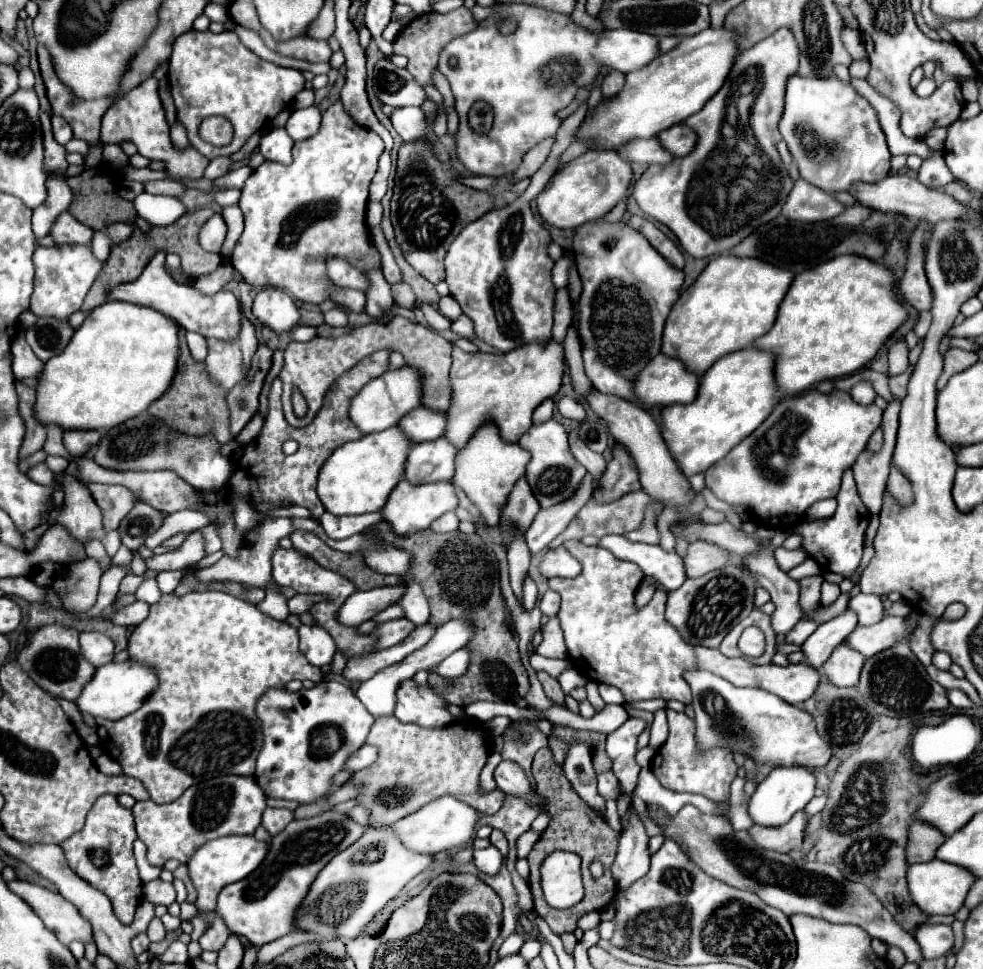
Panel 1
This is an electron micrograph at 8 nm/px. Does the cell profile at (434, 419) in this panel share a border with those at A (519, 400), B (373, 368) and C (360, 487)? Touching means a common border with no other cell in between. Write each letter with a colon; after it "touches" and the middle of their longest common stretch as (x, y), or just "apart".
A: touches (446, 423)
B: apart
C: touches (405, 434)

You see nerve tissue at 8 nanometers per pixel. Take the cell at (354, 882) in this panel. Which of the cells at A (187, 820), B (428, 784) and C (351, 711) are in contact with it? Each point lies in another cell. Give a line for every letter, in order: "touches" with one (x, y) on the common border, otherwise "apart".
A: apart
B: touches (381, 825)
C: apart

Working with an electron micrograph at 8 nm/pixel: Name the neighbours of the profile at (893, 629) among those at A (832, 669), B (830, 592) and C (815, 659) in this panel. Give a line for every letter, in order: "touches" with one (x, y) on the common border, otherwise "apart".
A: touches (856, 649)
B: apart
C: touches (850, 632)

